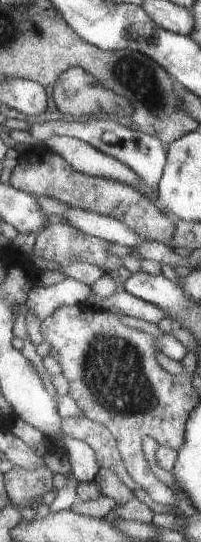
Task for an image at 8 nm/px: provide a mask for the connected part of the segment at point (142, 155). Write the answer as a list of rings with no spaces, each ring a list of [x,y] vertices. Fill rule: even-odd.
[[[88,118],[88,121],[83,123],[72,123],[69,121],[35,123],[30,127],[29,134],[31,137],[35,138],[35,140],[40,141],[53,135],[65,135],[84,140],[101,150],[101,152],[104,152],[109,156],[114,156],[116,159],[128,164],[135,172],[138,172],[143,177],[143,180],[149,186],[155,188],[157,188],[157,185],[163,176],[168,161],[168,146],[166,146],[164,142],[161,142],[157,137],[119,124],[116,121],[116,118]]]

